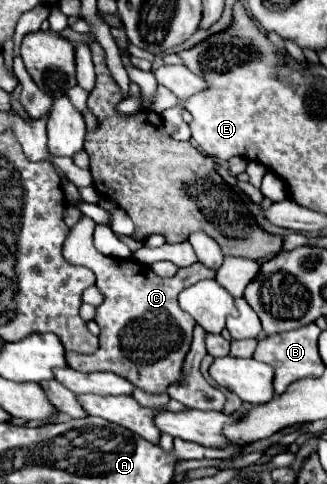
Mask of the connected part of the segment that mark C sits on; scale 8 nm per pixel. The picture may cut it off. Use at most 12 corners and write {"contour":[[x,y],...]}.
{"contour":[[94,220],[62,254],[96,274],[100,348],[68,352],[162,394],[184,376],[192,316],[178,294],[216,272],[160,278],[92,244]]}

